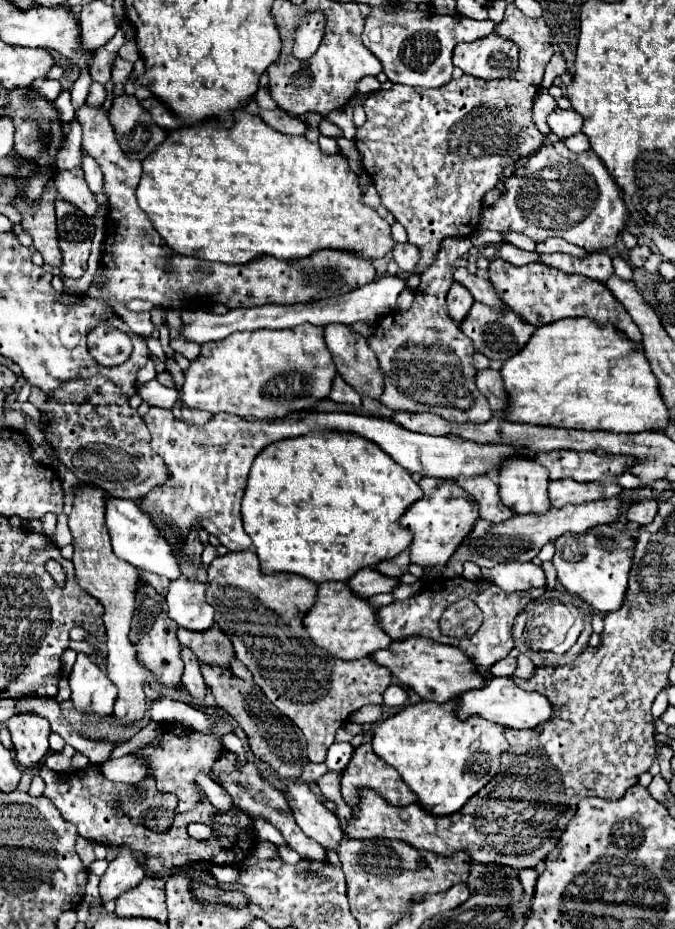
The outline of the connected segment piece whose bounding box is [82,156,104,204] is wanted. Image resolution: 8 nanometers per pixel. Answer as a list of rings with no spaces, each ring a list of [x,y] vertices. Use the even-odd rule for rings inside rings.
[[[82,156],[82,160],[84,160],[84,166],[82,166],[82,170],[84,170],[84,178],[86,178],[86,182],[88,182],[90,190],[96,194],[98,202],[100,202],[100,204],[104,204],[104,194],[100,194],[100,186],[102,186],[102,172],[100,172],[98,164],[90,160],[90,156]]]

